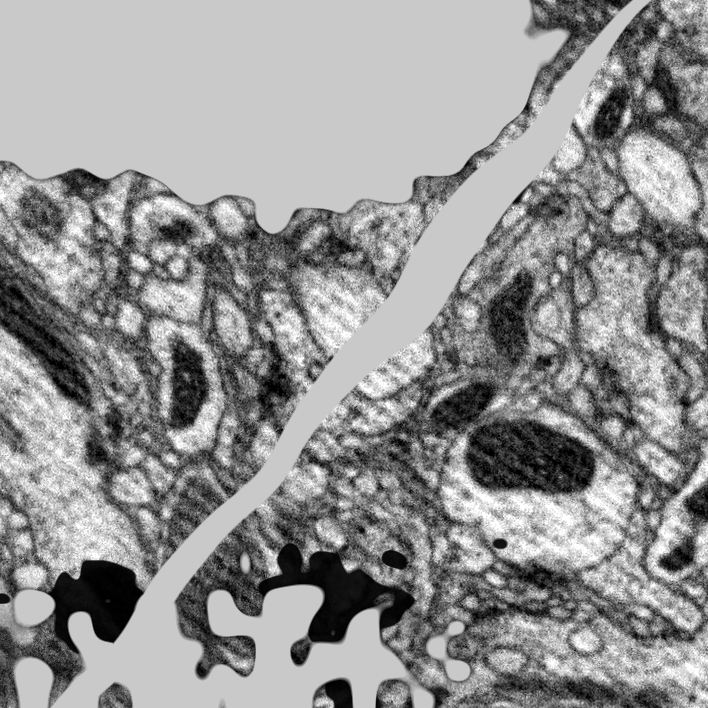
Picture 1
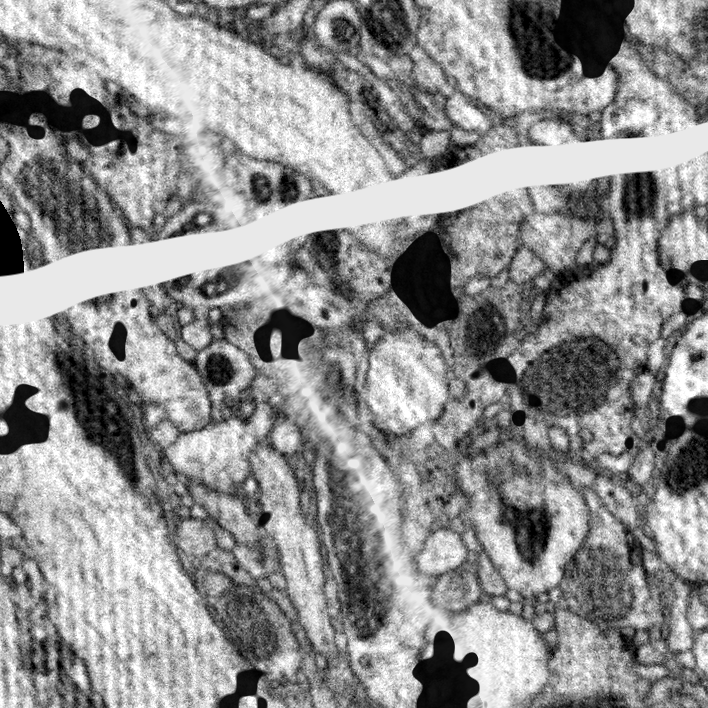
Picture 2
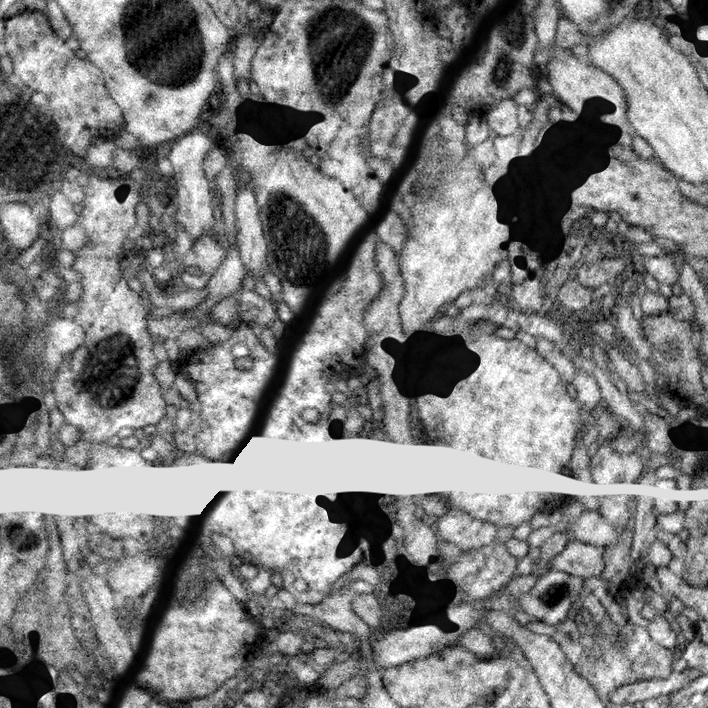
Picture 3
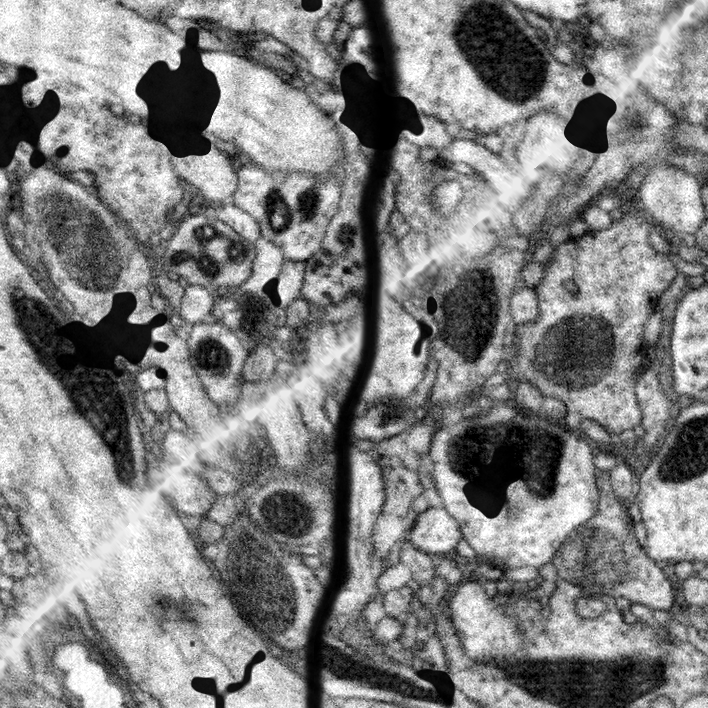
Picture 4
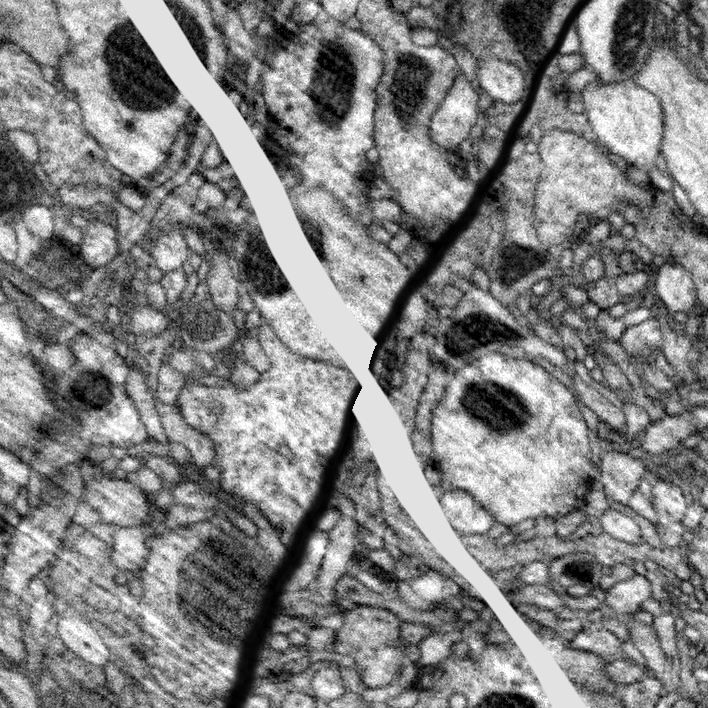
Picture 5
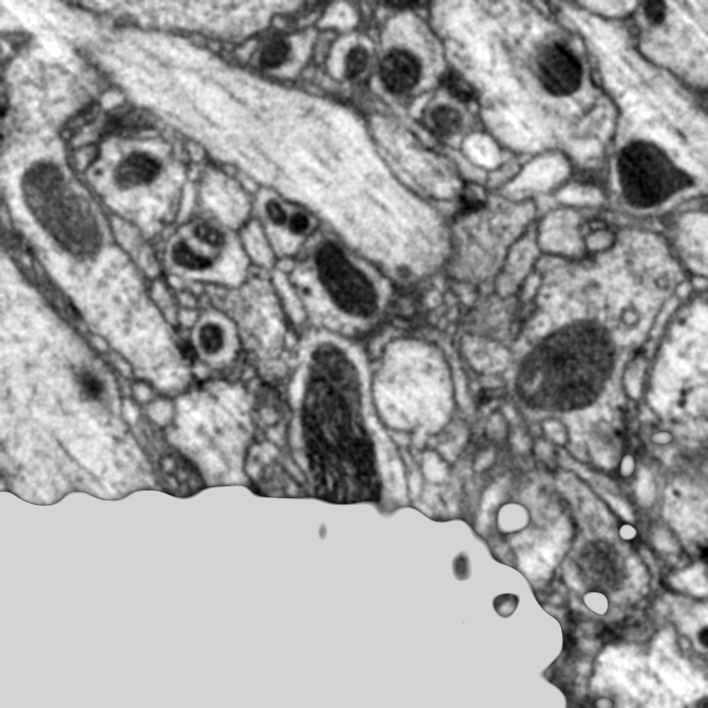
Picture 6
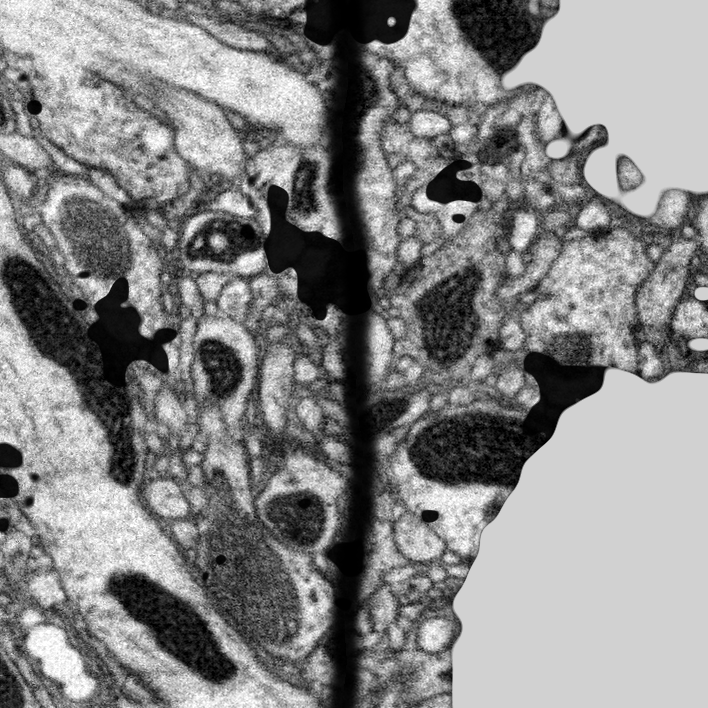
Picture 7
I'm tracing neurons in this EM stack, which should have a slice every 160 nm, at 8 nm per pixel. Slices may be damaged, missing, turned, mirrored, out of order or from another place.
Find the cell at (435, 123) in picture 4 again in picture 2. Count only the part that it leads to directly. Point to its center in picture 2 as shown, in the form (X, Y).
(463, 114)

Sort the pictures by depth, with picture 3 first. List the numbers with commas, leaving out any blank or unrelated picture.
3, 5, 1, 7, 4, 2, 6

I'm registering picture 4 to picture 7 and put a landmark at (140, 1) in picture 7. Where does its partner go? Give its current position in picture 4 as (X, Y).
(125, 9)

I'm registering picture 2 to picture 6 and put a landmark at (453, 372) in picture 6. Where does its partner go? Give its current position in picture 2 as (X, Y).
(452, 381)

